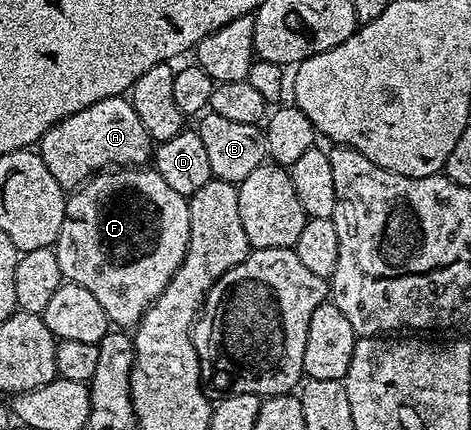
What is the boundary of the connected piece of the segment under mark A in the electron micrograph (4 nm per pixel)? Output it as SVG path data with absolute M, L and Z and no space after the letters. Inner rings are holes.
M122 96L99 100L54 124L41 138L39 153L61 186L76 188L110 168L144 167L155 153L155 143L143 128L132 101Z

